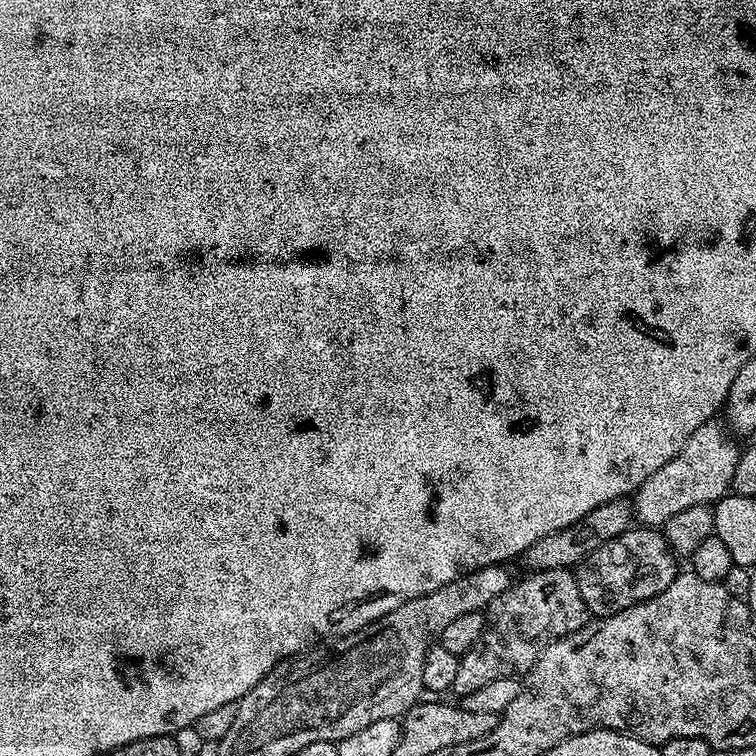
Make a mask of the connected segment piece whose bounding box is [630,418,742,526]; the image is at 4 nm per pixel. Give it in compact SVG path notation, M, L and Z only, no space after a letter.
M713 418L698 426L690 442L686 442L686 446L682 446L682 450L678 450L678 454L674 454L674 458L662 466L662 470L654 470L654 474L650 474L650 478L646 478L646 482L642 482L642 486L636 489L630 507L641 525L663 526L670 518L674 518L674 514L690 510L690 506L712 506L729 495L734 466L738 466L742 448L731 440L733 437L729 429L718 421L719 419Z

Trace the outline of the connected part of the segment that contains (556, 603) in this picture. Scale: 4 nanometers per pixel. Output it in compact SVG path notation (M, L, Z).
M573 569L542 570L528 574L525 580L517 579L506 594L498 594L498 598L488 604L478 642L460 657L458 678L454 678L452 692L463 698L500 678L523 677L538 662L548 644L578 630L589 619L586 602L582 602L582 594L578 594Z

